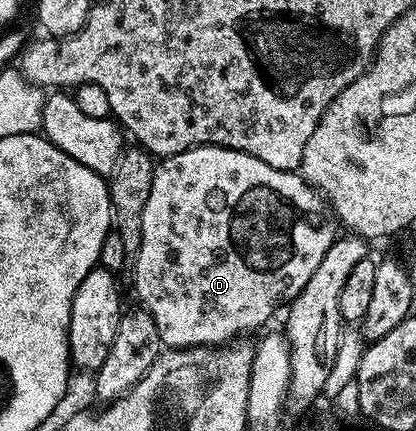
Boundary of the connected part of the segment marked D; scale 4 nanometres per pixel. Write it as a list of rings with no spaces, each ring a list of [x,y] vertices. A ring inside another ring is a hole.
[[[219,145],[192,147],[171,157],[163,157],[157,162],[152,179],[152,191],[148,191],[148,203],[144,203],[140,251],[132,257],[134,293],[142,300],[139,301],[141,308],[145,309],[148,315],[152,315],[152,323],[156,323],[156,331],[163,346],[171,349],[187,349],[193,345],[224,345],[227,341],[250,335],[253,329],[260,328],[278,308],[281,310],[298,297],[300,291],[304,291],[308,279],[312,279],[316,267],[320,267],[320,259],[324,259],[328,247],[332,247],[332,243],[336,240],[334,229],[336,230],[336,218],[325,197],[317,189],[313,189],[297,172],[268,167],[268,163],[260,163],[260,159],[228,147]]]

